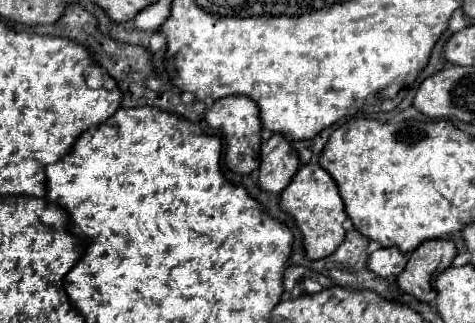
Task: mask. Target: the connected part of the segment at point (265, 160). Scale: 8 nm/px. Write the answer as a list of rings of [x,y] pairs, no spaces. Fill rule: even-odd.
[[[283,135],[261,143],[259,187],[267,193],[281,193],[299,169],[299,157]]]

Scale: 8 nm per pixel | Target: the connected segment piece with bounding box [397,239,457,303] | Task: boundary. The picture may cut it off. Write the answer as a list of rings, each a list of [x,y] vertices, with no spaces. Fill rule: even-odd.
[[[447,239],[423,241],[411,253],[409,263],[405,265],[405,271],[397,275],[399,289],[413,295],[415,299],[423,303],[433,301],[435,299],[433,277],[445,271],[455,259],[455,255],[457,255],[457,249],[453,241],[447,241]]]

